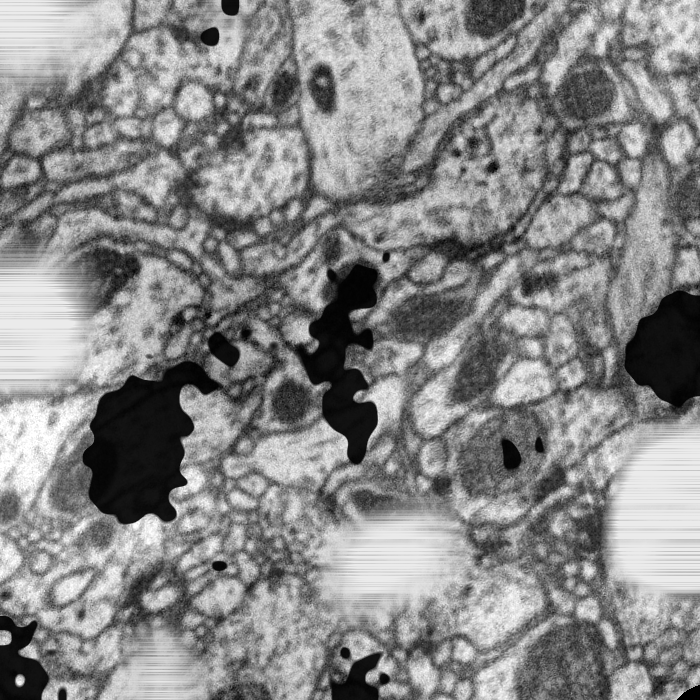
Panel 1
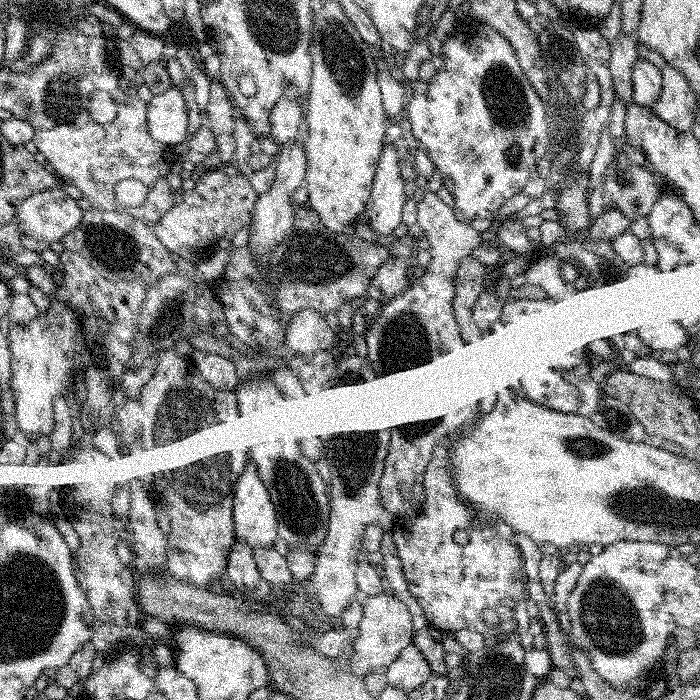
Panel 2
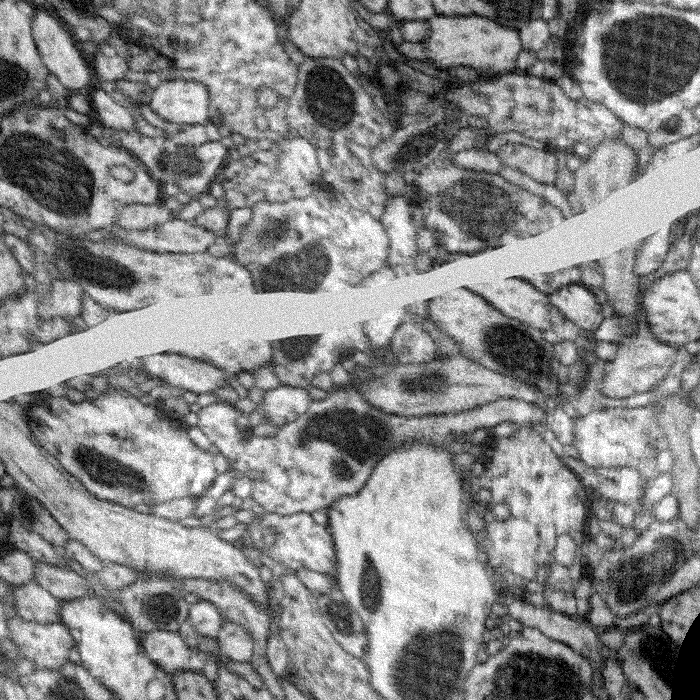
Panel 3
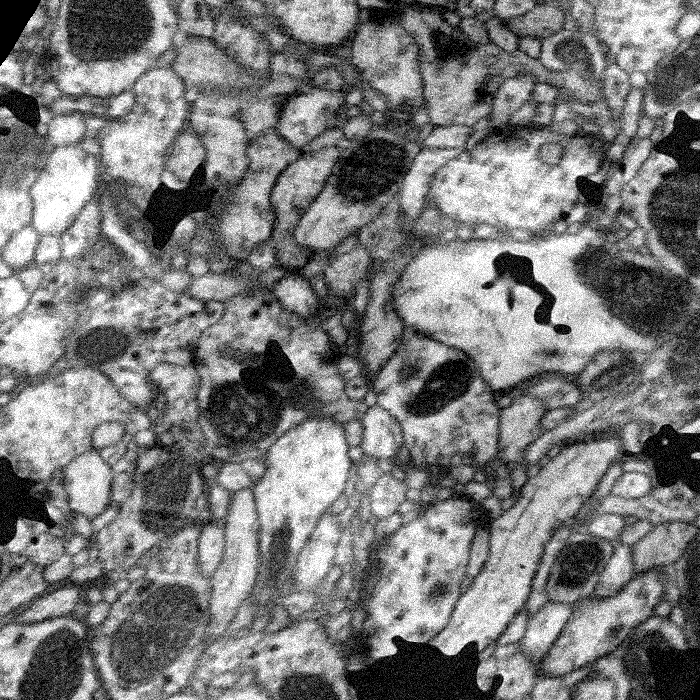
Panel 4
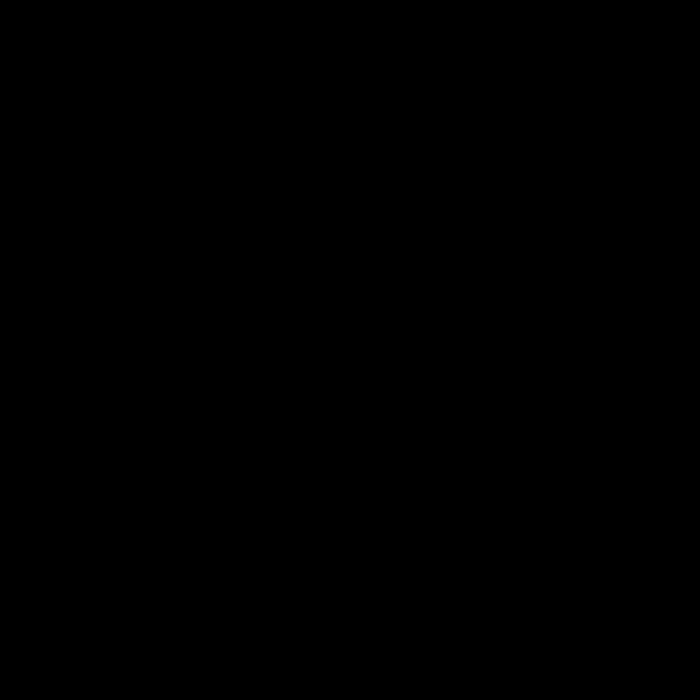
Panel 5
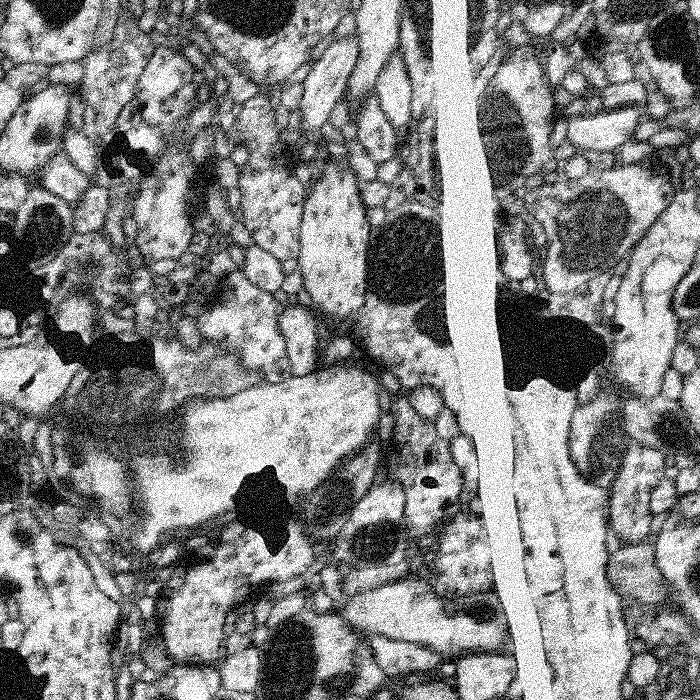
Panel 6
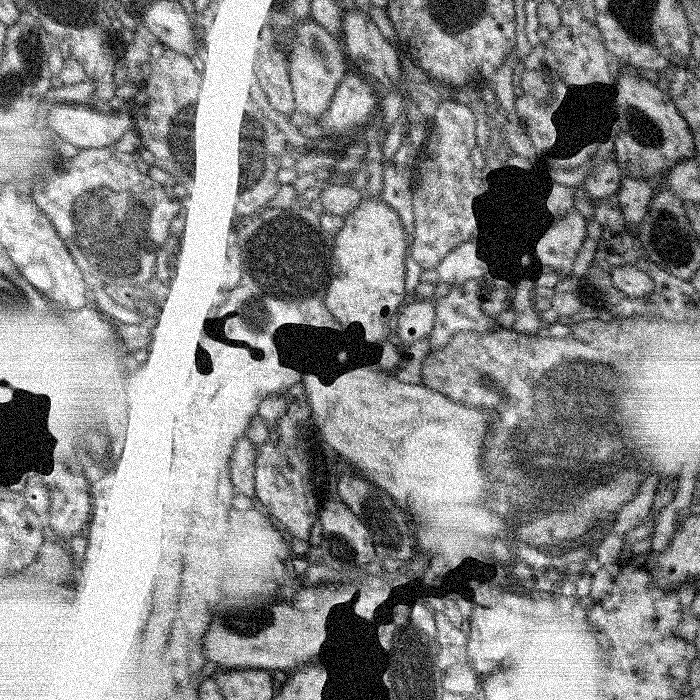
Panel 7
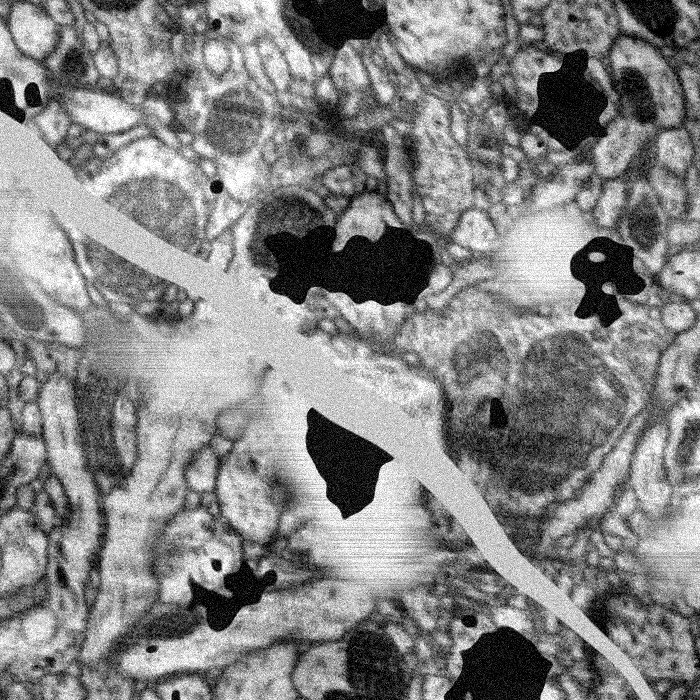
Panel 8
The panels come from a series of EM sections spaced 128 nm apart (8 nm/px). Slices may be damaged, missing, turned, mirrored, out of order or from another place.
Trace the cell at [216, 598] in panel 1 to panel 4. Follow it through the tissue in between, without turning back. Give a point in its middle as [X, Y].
[88, 483]

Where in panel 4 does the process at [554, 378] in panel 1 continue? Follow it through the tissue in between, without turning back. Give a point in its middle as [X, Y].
[295, 190]

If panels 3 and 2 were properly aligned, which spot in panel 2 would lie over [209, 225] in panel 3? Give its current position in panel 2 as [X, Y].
[275, 175]

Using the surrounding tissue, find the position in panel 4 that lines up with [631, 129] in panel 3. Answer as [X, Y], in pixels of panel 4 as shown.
[179, 44]

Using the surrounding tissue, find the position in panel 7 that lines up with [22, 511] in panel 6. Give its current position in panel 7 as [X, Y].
[682, 514]

